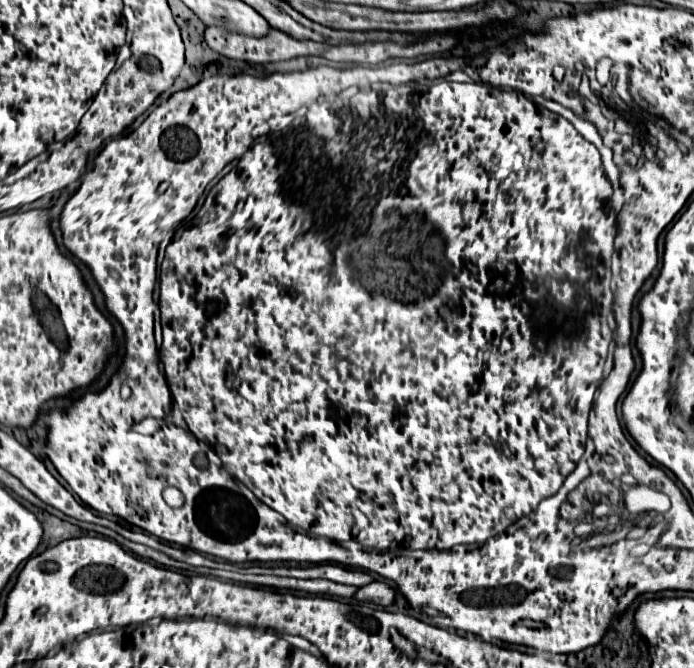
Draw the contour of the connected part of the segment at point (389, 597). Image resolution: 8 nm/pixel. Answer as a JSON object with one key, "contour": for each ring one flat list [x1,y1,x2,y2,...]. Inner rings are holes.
{"contour":[[370,582,354,594,358,602,368,602,368,604,378,604,378,606,388,606,394,600,394,590,386,582]]}

